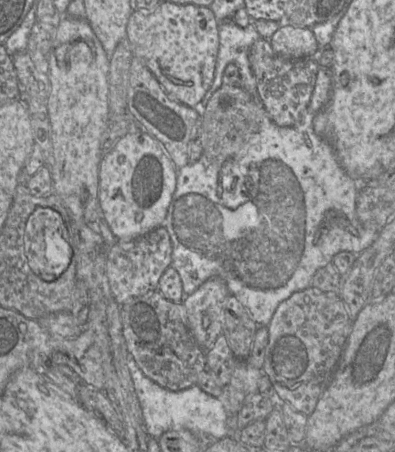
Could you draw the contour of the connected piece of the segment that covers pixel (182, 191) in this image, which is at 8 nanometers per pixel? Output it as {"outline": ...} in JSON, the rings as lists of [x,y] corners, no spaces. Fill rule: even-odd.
{"outline":[[[228,20],[219,23],[219,50],[217,55],[217,61],[215,66],[215,73],[212,84],[206,92],[202,101],[193,107],[200,117],[204,113],[204,109],[214,94],[223,85],[223,74],[226,66],[230,63],[234,63],[239,69],[239,85],[247,91],[254,99],[256,104],[261,107],[261,120],[259,123],[258,131],[255,132],[248,141],[244,144],[241,150],[232,158],[227,160],[216,160],[215,157],[206,156],[202,154],[201,158],[194,163],[189,163],[182,167],[177,172],[176,189],[173,193],[172,200],[168,207],[167,215],[162,223],[162,226],[167,230],[171,245],[171,267],[173,267],[180,276],[182,283],[182,289],[184,296],[191,295],[201,284],[207,281],[211,277],[221,278],[228,288],[229,294],[233,295],[247,310],[252,320],[257,326],[268,326],[277,307],[281,302],[289,298],[293,293],[305,290],[311,287],[311,281],[316,271],[331,263],[331,260],[335,254],[342,251],[351,252],[355,255],[360,254],[367,247],[377,239],[379,232],[365,228],[356,216],[356,197],[358,193],[359,183],[351,179],[338,162],[331,146],[320,138],[314,131],[313,120],[319,111],[321,111],[330,99],[332,90],[332,74],[330,68],[319,67],[314,89],[305,109],[301,120],[291,127],[277,126],[266,113],[256,86],[256,80],[249,61],[249,49],[260,38],[259,33],[256,31],[252,22],[246,27],[239,27],[234,21]]]}

